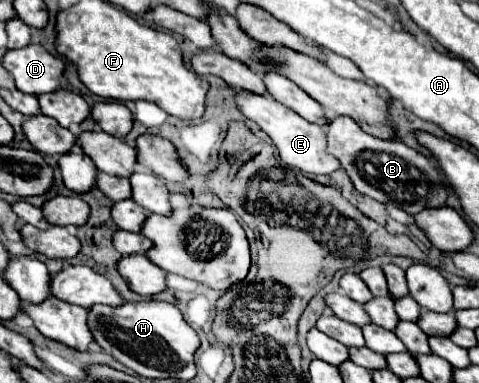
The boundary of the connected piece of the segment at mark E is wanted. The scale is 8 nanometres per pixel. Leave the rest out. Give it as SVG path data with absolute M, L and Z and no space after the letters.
M239 91L235 95L235 101L237 101L237 107L241 109L241 113L247 119L253 119L273 139L283 163L287 163L289 167L297 167L303 173L319 173L319 175L329 175L341 167L333 155L325 153L327 135L325 135L323 127L305 121L301 115L297 115L289 107L275 101L271 95L261 97L261 95L255 95L249 91Z

